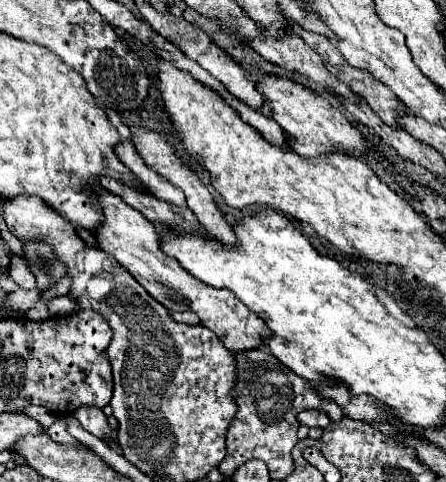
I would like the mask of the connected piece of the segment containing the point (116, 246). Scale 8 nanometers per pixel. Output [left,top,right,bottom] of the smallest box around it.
[96,197,272,353]

